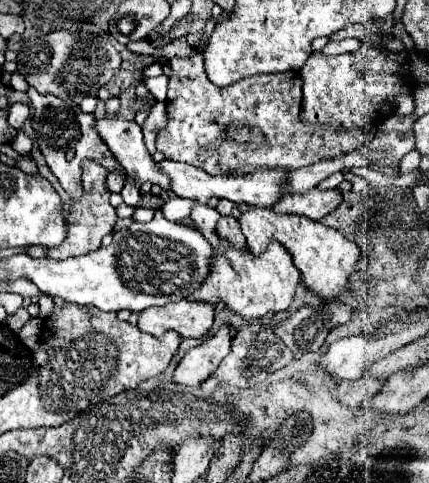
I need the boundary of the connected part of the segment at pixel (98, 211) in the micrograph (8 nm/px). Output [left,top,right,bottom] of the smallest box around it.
[29,152,117,260]

